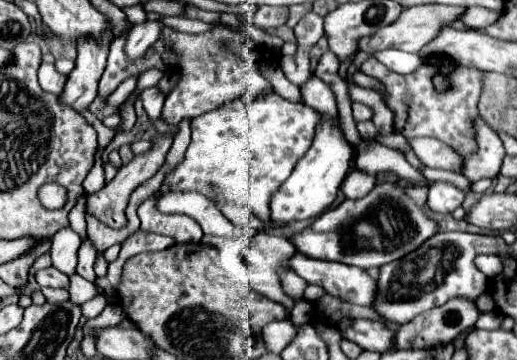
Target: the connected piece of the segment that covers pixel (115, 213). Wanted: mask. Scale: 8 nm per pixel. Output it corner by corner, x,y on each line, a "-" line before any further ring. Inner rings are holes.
163,134
163,136
155,136
153,138
153,150
143,154
143,156
135,156
127,166
121,166
119,172
115,174
115,178
105,184
99,192
93,192
93,194
87,194
87,204
85,204
85,214
91,214
95,216
99,222
107,224
109,228
119,228
119,226
125,226
127,218
125,218
125,208
127,208
127,202
129,202
129,196
135,188
139,188
145,180
149,180
163,164
165,160
165,154
169,152
171,148
171,142
173,142
173,136
169,134

